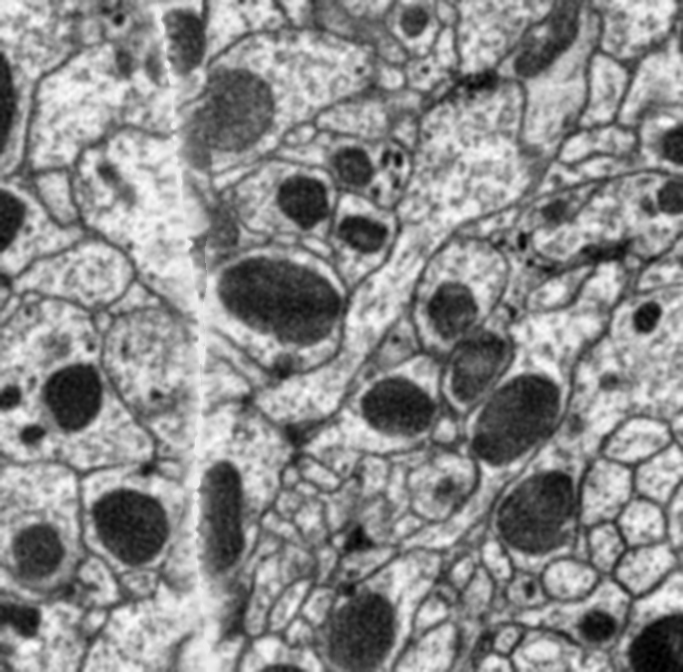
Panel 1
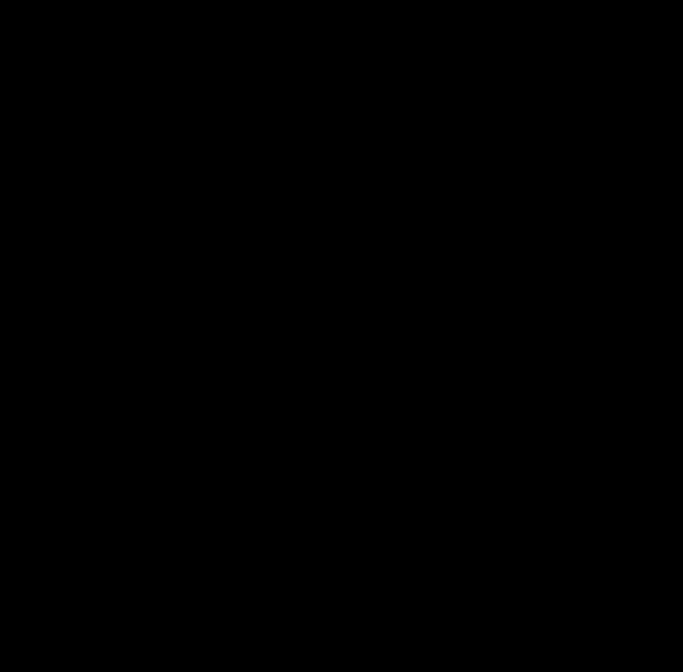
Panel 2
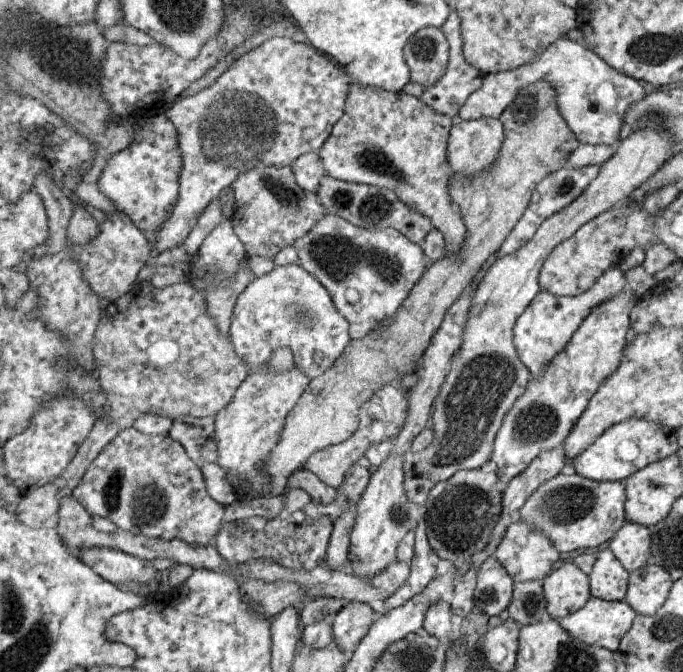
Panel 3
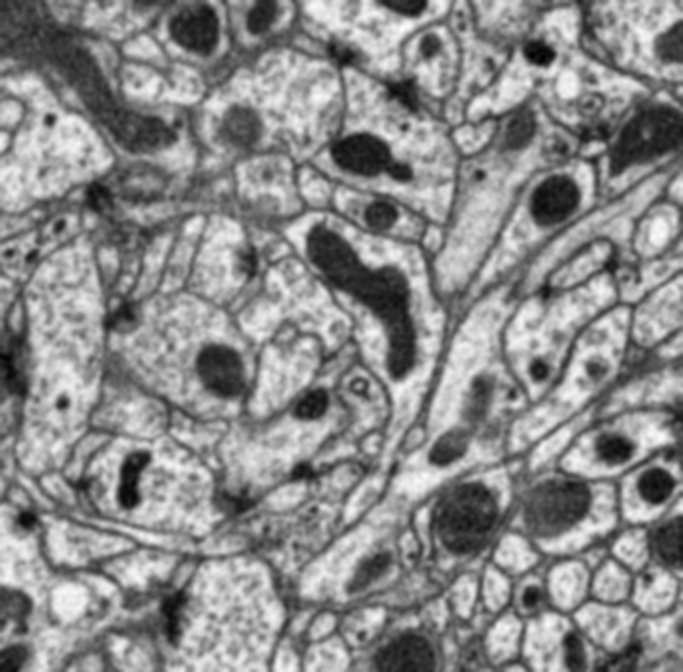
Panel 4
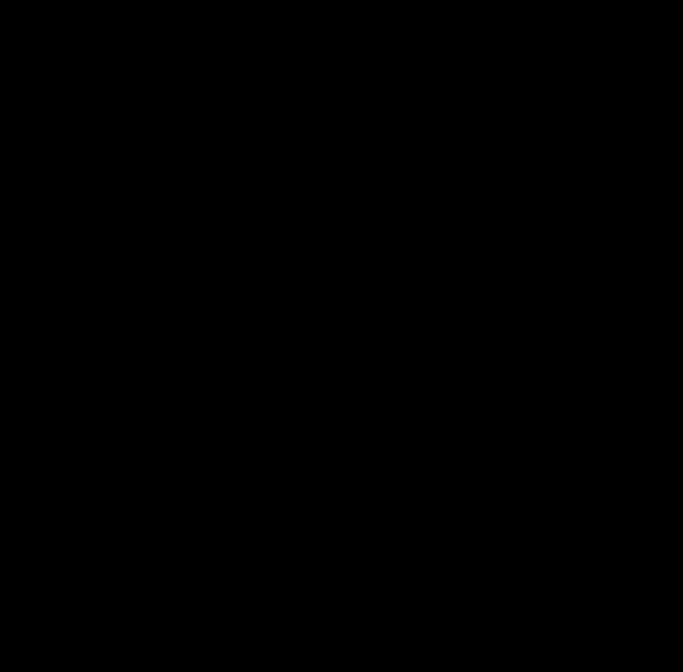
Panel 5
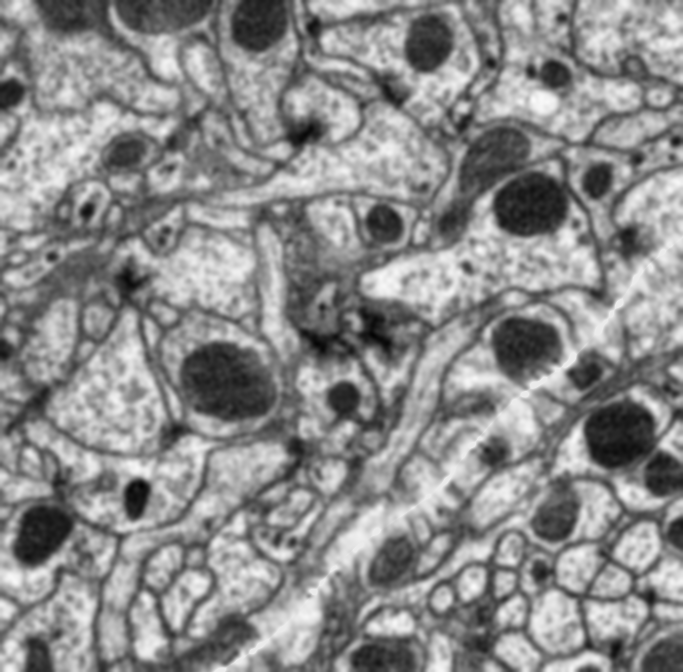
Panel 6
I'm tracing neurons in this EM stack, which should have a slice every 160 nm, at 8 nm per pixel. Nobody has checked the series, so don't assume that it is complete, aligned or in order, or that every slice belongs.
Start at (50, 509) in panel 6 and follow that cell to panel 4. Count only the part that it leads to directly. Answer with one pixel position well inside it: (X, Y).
(69, 546)

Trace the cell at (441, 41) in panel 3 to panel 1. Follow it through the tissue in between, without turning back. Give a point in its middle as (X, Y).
(414, 23)

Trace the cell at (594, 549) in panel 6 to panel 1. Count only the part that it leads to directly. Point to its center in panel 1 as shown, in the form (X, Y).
(569, 579)

